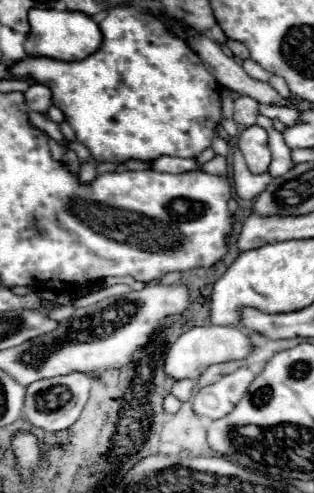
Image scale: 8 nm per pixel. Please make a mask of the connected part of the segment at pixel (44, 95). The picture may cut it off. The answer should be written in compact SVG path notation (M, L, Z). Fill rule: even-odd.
M42 83L32 85L32 87L24 93L24 97L26 97L28 109L38 111L38 113L46 113L48 107L52 105L52 93L50 93L50 89L48 89L46 85L42 85Z

